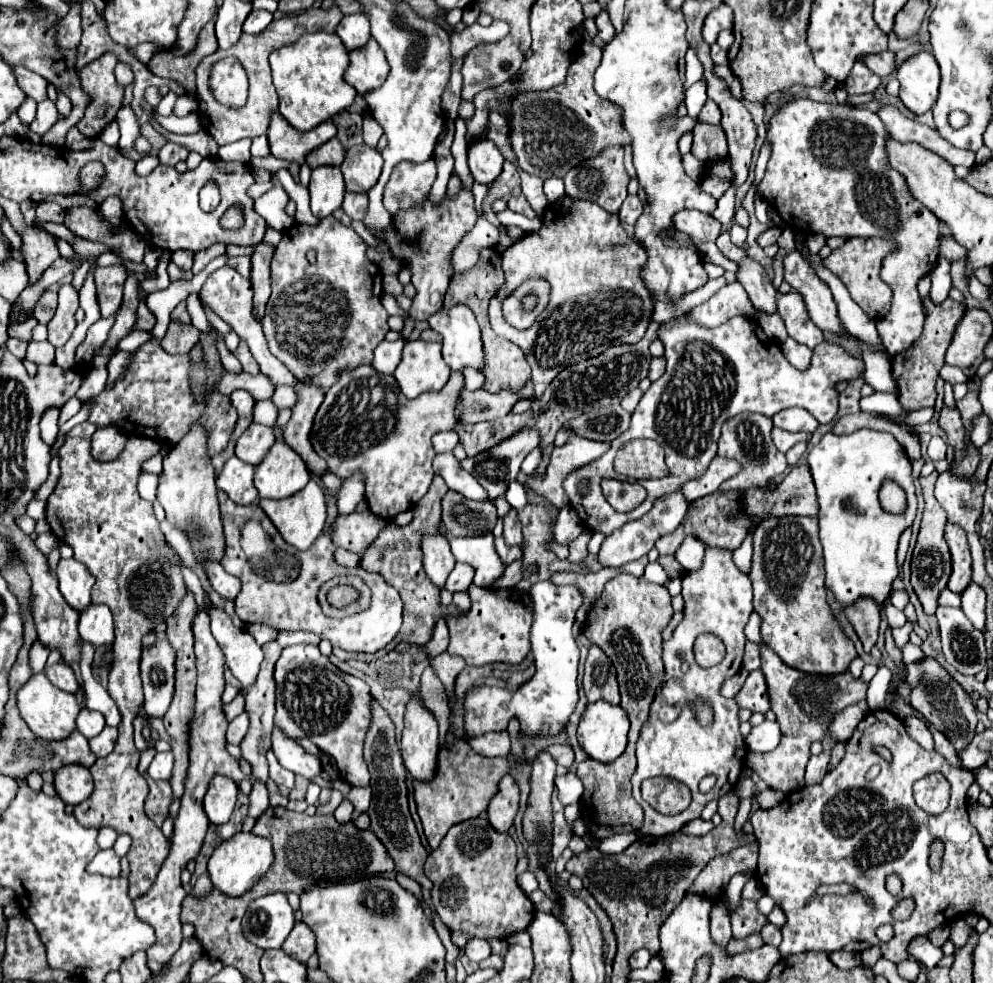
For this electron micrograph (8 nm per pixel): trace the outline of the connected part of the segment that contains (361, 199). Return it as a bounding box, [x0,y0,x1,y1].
[342,192,368,220]

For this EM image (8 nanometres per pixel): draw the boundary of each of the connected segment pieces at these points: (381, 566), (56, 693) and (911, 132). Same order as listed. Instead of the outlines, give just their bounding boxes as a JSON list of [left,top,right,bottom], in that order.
[[351,474,458,660],[16,672,80,740],[876,104,974,166]]

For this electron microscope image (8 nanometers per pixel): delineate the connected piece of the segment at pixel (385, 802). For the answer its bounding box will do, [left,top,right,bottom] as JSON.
[364,702,432,890]

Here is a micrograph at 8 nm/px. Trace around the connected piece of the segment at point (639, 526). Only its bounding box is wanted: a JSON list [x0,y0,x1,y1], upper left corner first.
[598,492,688,566]

